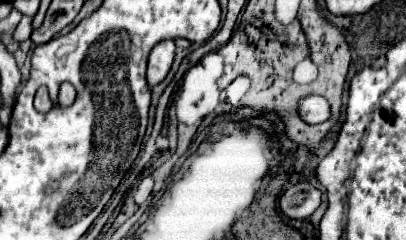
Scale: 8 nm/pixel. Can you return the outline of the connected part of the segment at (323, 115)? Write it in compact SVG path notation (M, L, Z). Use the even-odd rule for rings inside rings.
M306 96L300 100L300 116L308 124L322 124L330 116L330 104L322 96Z

